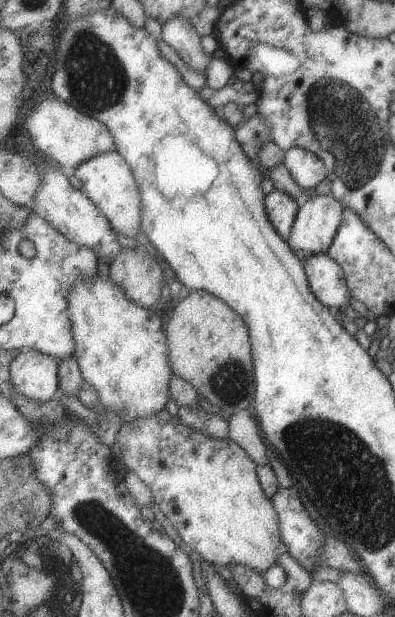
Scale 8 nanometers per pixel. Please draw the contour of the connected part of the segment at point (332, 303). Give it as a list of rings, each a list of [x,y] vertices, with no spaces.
[[[310,254],[303,262],[306,282],[314,298],[330,310],[344,310],[351,294],[348,292],[340,266],[326,254]]]

